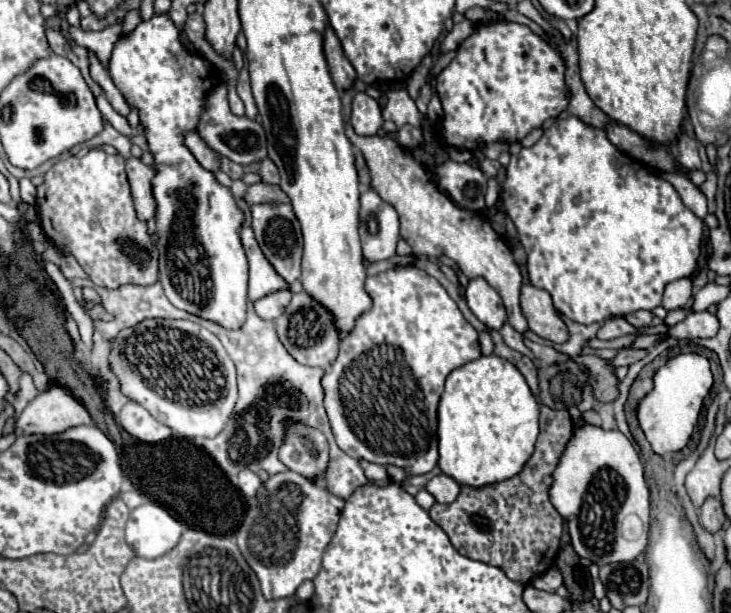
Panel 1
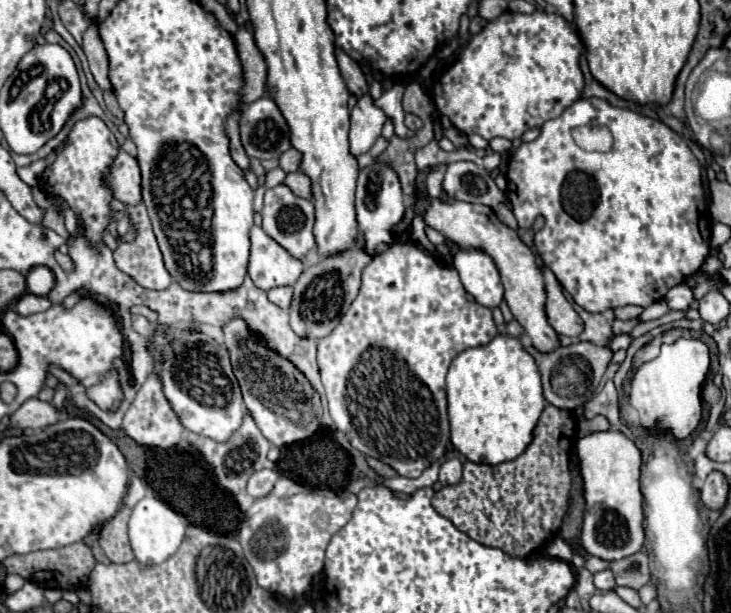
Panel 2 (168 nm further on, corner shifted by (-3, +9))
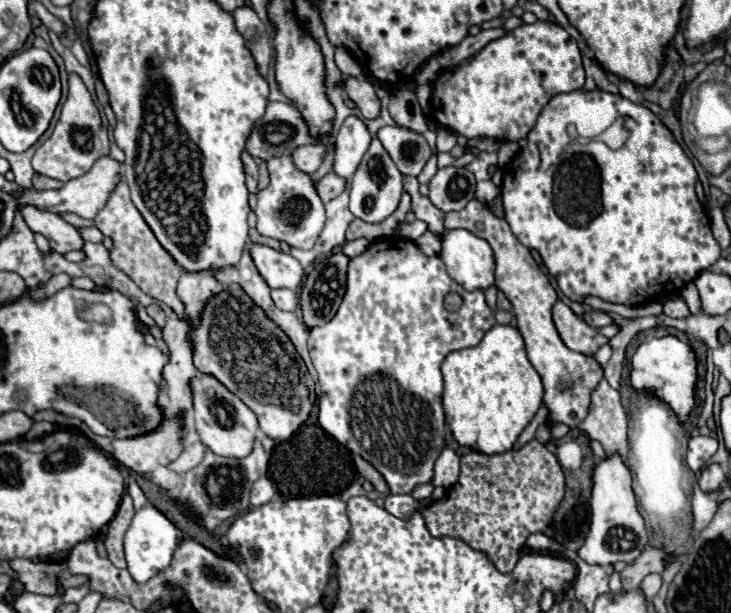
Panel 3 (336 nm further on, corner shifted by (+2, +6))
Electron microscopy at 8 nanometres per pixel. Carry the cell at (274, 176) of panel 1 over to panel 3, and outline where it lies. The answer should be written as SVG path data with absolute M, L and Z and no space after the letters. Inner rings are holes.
M309 144L309 146L301 146L297 148L291 156L293 156L293 164L297 164L297 168L301 168L307 174L313 174L325 156L325 146L323 144Z

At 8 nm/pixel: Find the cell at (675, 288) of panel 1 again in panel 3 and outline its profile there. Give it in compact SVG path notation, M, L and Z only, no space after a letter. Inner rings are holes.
M671 298L671 300L663 302L663 314L671 316L671 318L685 318L685 316L689 316L689 308L683 298Z

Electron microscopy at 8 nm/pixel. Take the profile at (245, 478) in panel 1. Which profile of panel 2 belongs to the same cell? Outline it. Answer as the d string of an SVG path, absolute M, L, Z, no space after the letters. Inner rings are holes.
M262 469L262 471L254 473L254 475L250 477L250 481L248 481L248 495L252 495L254 499L266 497L266 495L274 489L278 477L280 477L280 475L278 475L278 471L274 471L274 469Z

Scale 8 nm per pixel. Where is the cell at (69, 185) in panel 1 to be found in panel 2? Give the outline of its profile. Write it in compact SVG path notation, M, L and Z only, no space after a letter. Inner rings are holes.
M88 117L78 121L70 129L66 139L54 149L56 159L44 169L40 177L42 187L50 195L60 195L68 201L68 205L78 215L84 235L94 237L94 241L102 241L102 231L108 227L112 193L110 189L106 189L102 177L106 175L106 169L110 167L110 161L114 161L118 151L120 147L116 143L116 137L106 127L106 123L100 117Z

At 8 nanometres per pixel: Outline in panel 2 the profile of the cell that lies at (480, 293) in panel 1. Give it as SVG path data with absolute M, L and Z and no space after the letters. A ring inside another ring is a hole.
M458 249L452 257L464 289L486 307L498 307L504 289L494 259L482 249Z

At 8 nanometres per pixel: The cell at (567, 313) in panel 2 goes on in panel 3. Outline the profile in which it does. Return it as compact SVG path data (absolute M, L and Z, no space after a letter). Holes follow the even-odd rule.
M561 300L553 306L553 322L555 328L565 342L567 348L581 352L581 354L595 354L601 344L607 342L603 334L599 334L595 328L585 324L569 306L565 306Z

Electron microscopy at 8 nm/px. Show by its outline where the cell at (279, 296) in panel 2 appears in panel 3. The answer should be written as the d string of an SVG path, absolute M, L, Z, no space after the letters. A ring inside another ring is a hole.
M271 290L271 298L279 310L293 312L297 308L297 294L293 290Z

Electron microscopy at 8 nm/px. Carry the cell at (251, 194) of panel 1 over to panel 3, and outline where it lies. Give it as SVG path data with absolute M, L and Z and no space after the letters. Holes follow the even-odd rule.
M329 172L321 180L315 180L315 188L317 188L317 194L321 196L323 204L327 204L331 198L339 196L345 190L345 178L337 176L335 172Z

